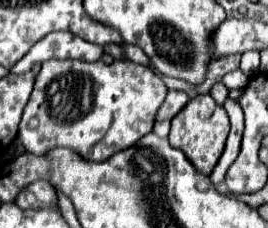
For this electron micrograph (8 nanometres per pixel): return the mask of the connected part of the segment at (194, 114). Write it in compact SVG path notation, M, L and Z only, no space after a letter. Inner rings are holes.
M205 93L205 95L193 97L185 105L185 109L175 115L175 119L171 121L169 143L181 149L187 155L187 159L199 169L199 173L209 175L223 153L227 135L229 135L229 119L223 105L219 105L209 93Z

